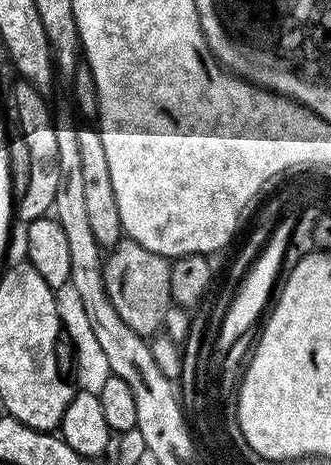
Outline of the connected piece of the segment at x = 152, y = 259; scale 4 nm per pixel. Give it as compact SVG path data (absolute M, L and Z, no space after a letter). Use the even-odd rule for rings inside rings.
M125 237L116 246L107 251L102 262L104 268L104 287L110 296L110 304L134 328L134 332L152 336L164 325L168 307L173 305L170 296L171 261L150 248L142 248L130 237Z

